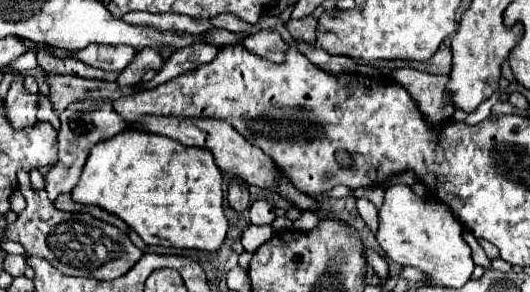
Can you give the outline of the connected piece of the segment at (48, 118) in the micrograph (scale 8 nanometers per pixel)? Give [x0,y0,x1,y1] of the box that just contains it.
[37,93,60,131]

